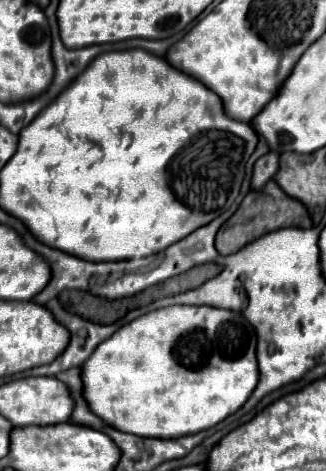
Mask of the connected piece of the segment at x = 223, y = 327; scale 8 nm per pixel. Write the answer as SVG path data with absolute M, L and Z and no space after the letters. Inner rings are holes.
M169 306L135 318L109 336L81 366L83 398L105 424L137 436L175 438L207 430L239 410L259 380L255 332L239 314L211 306Z

